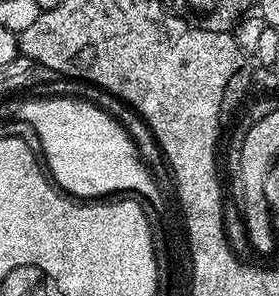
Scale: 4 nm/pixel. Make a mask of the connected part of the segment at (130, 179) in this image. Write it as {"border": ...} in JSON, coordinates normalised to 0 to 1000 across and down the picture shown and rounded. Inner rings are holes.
{"border":[[[161,331],[161,355],[125,355],[118,422],[133,422],[147,524],[179,601],[251,669],[290,686],[391,686],[391,639],[477,632],[563,686],[552,632],[484,551],[470,503],[480,476],[437,419],[355,361],[283,331]]]}

